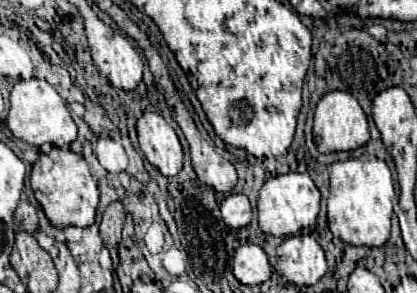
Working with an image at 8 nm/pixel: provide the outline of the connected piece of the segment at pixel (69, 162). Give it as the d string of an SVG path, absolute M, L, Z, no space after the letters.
M53 147L49 155L41 155L31 169L31 189L51 225L61 229L69 225L89 227L95 223L99 189L97 181L93 181L89 167L81 155L59 147Z

